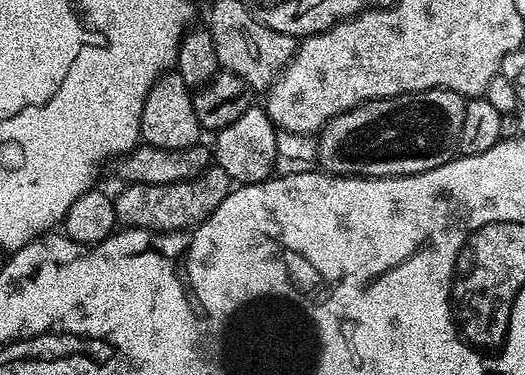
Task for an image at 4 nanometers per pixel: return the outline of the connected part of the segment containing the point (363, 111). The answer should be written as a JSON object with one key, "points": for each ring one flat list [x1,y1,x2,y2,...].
{"points":[[435,87,432,91,414,91,388,99,374,99,335,115,318,132,319,148,315,154,318,166,329,175,362,175,388,179,391,175,420,175,437,165,445,165,456,154,461,124,465,121,467,99,462,95]]}

